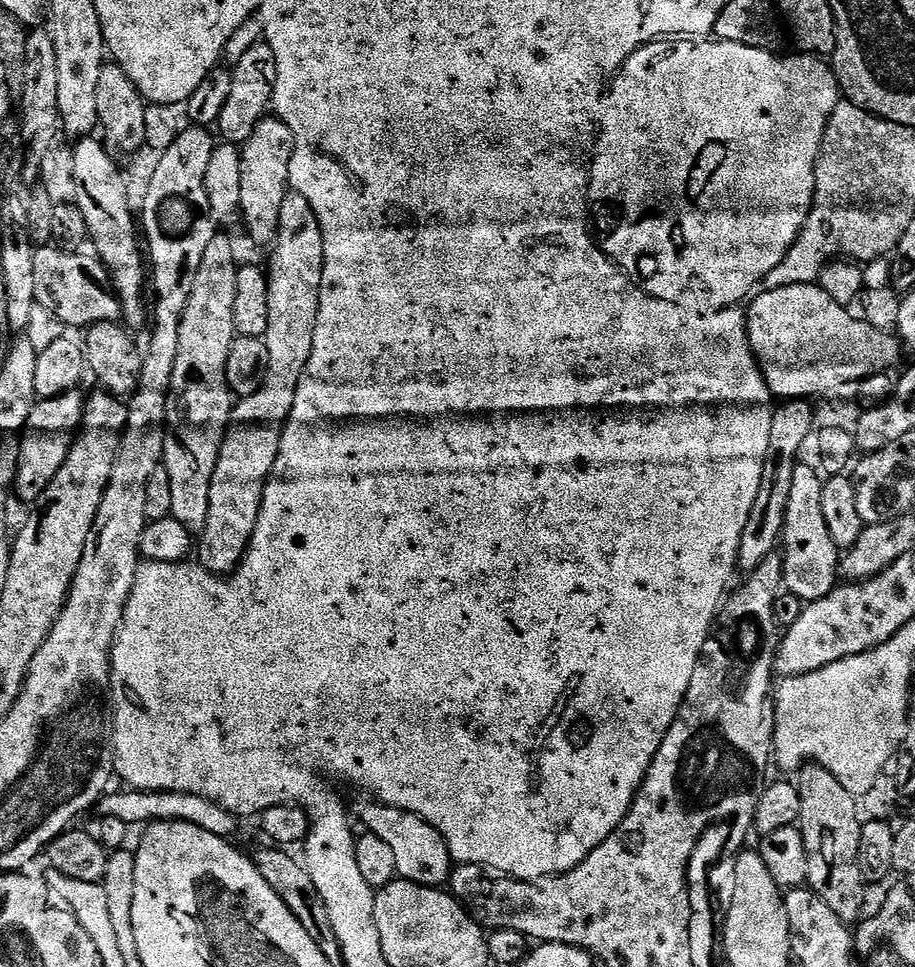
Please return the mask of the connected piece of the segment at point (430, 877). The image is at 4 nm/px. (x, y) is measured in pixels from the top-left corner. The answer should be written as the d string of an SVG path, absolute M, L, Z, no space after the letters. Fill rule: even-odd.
M371 802L360 812L360 820L373 836L382 838L390 850L394 850L396 875L409 880L411 884L422 884L426 888L440 888L449 883L454 869L454 861L446 842L427 822L409 812L387 807L379 802Z

